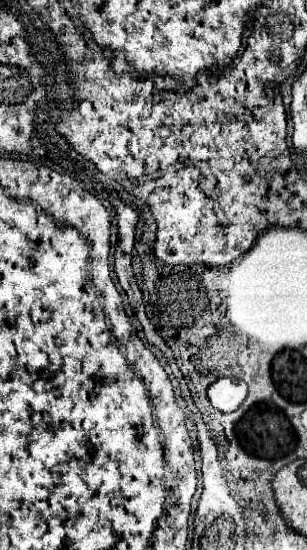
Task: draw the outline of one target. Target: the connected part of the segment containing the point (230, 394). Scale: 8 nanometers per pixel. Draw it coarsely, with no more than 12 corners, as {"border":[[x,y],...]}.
{"border":[[222,377],[208,387],[214,409],[232,413],[248,397],[248,385]]}

